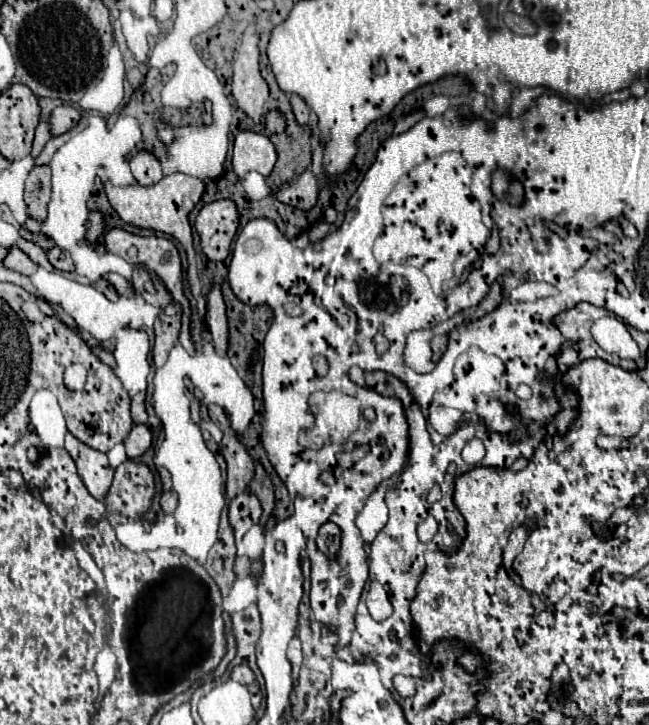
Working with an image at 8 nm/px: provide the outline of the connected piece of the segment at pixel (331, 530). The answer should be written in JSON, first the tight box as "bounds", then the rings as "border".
{"bounds":[316,523,340,559],"border":[[[334,523],[322,525],[316,537],[316,547],[320,553],[328,555],[328,559],[336,559],[340,551],[340,529]]]}

